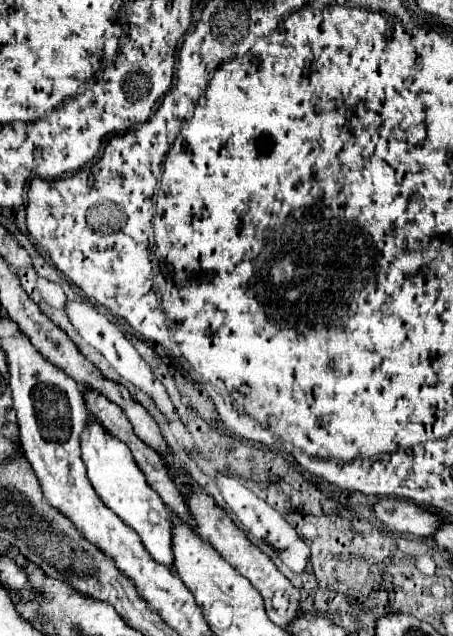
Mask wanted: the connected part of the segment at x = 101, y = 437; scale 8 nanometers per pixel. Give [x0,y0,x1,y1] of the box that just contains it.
[80,416,174,570]

